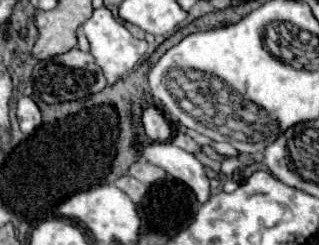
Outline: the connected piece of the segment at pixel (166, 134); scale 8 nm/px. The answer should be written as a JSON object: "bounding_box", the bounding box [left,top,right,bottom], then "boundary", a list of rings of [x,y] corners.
{"bounding_box":[142,103,174,141],"boundary":[[[148,103],[142,111],[142,123],[144,123],[144,135],[150,139],[150,141],[170,141],[174,137],[174,127],[172,123],[168,121],[168,117],[164,115],[164,111],[154,105],[154,103]]]}

